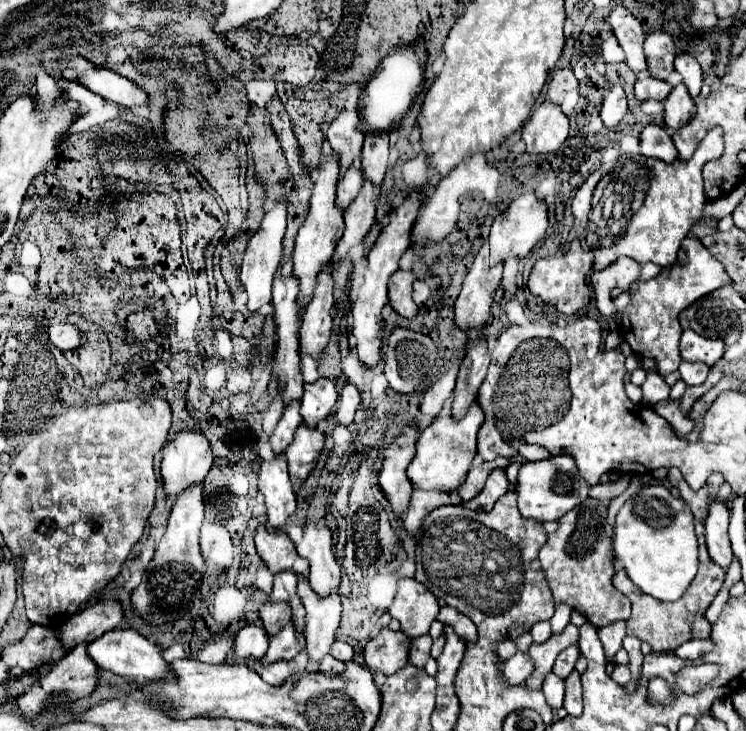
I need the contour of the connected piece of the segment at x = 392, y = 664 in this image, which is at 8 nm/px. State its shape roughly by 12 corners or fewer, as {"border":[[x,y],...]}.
{"border":[[381,629],[363,647],[365,665],[385,675],[407,665],[411,641]]}

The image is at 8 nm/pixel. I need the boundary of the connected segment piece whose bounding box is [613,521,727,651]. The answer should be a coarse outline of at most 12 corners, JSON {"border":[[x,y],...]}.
{"border":[[695,521],[699,571],[673,603],[643,595],[621,565],[613,585],[633,603],[627,635],[653,651],[709,637],[703,613],[727,571]]}

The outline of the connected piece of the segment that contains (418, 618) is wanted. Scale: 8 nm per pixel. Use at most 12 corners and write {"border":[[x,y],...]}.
{"border":[[415,579],[399,581],[389,615],[409,639],[429,633],[437,599]]}

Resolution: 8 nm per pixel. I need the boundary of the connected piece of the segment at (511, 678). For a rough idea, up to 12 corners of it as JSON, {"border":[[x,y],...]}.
{"border":[[523,651],[503,663],[511,685],[523,683],[533,673],[531,657]]}

